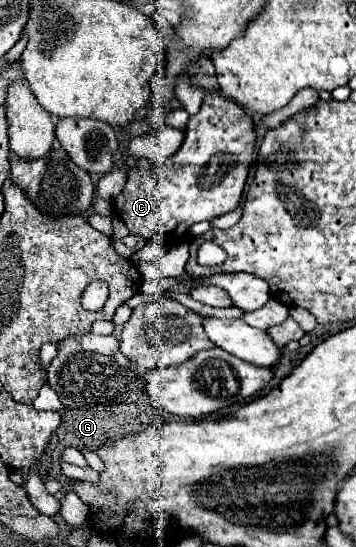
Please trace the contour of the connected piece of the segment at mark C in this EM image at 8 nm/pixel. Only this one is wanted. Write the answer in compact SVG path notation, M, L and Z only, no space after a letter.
M207 93L201 111L193 115L185 129L185 139L173 159L165 165L151 165L147 169L133 167L129 169L125 189L113 201L115 215L127 225L133 235L141 235L147 240L160 241L164 245L175 245L189 237L189 227L199 221L211 221L213 217L225 215L239 205L245 179L249 173L249 165L253 163L255 155L255 133L253 121L243 107L233 103L229 97L219 93Z

